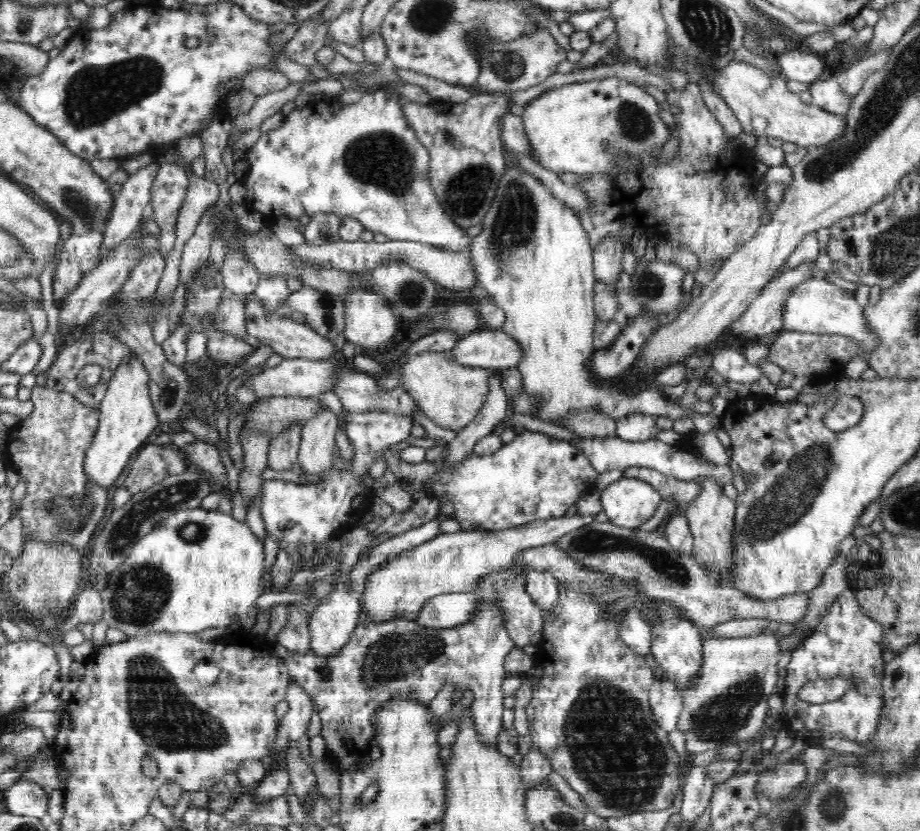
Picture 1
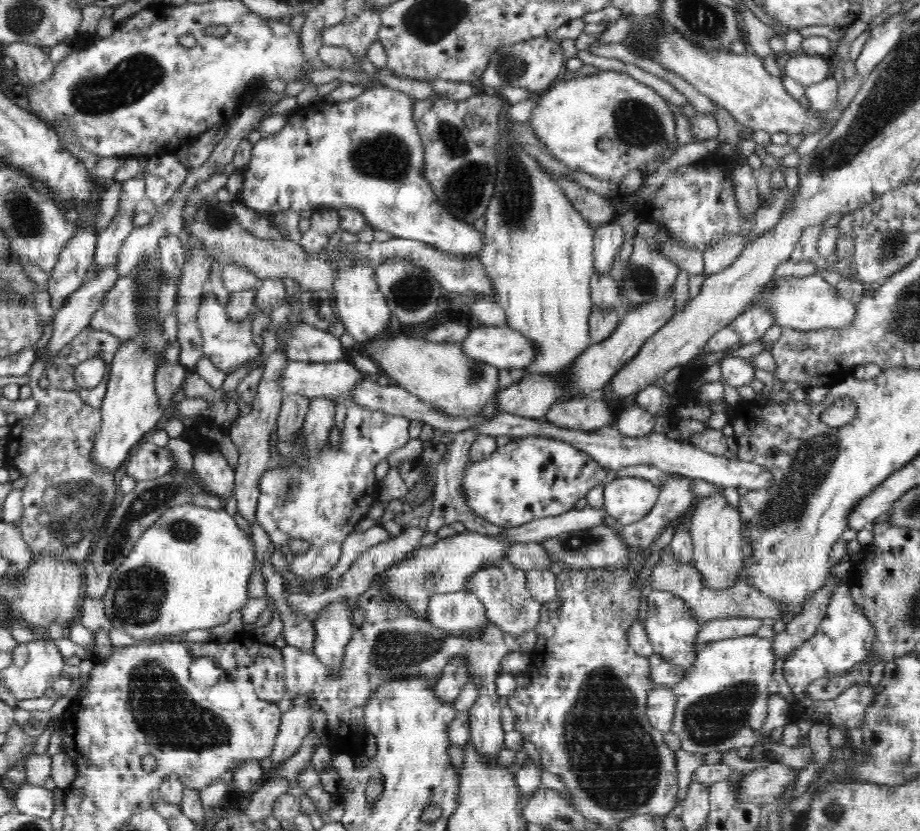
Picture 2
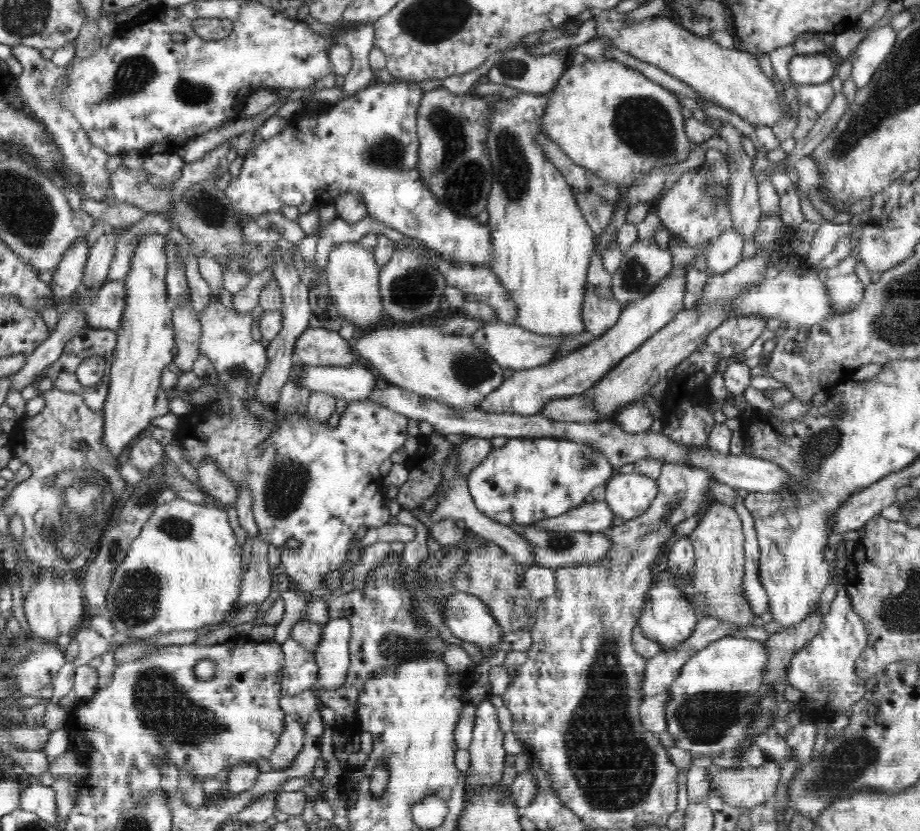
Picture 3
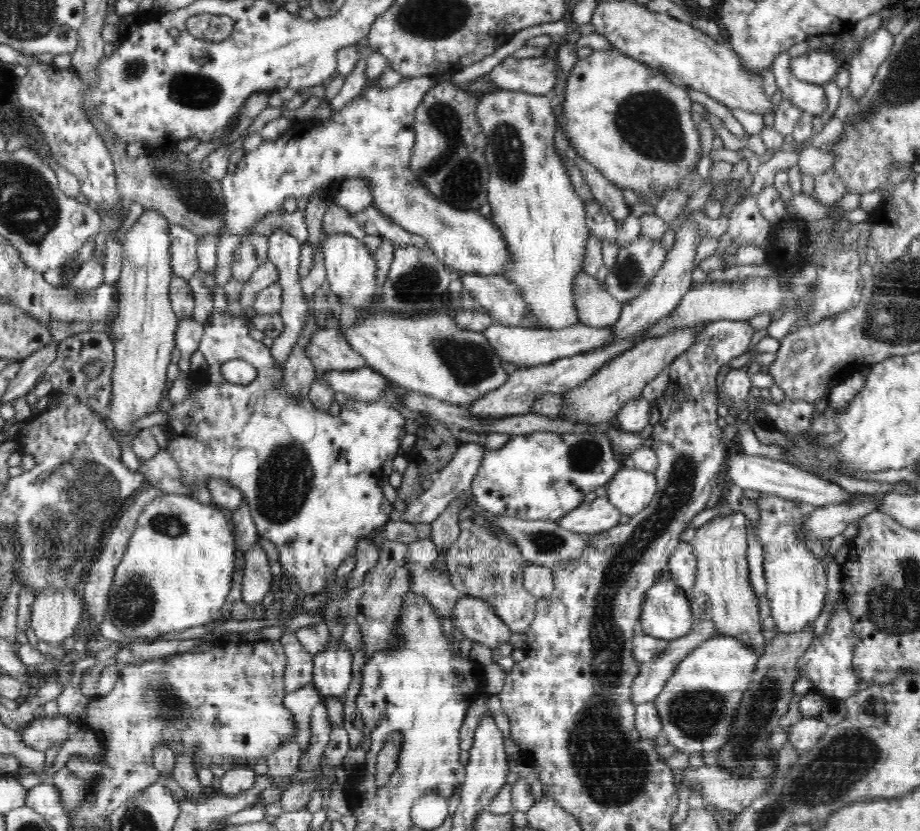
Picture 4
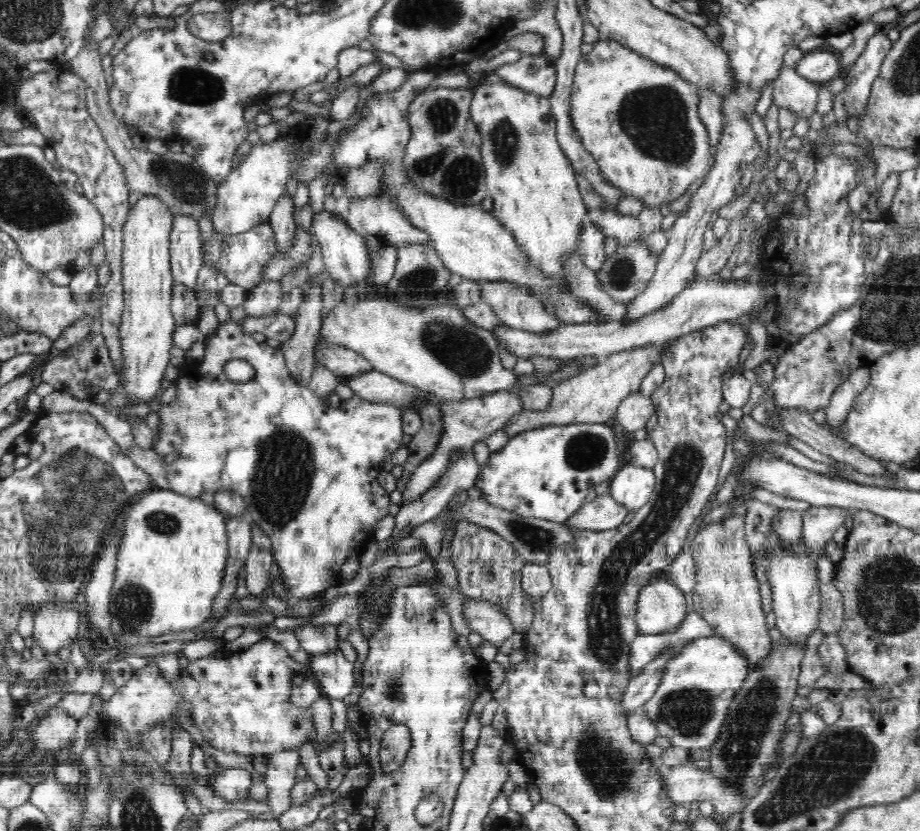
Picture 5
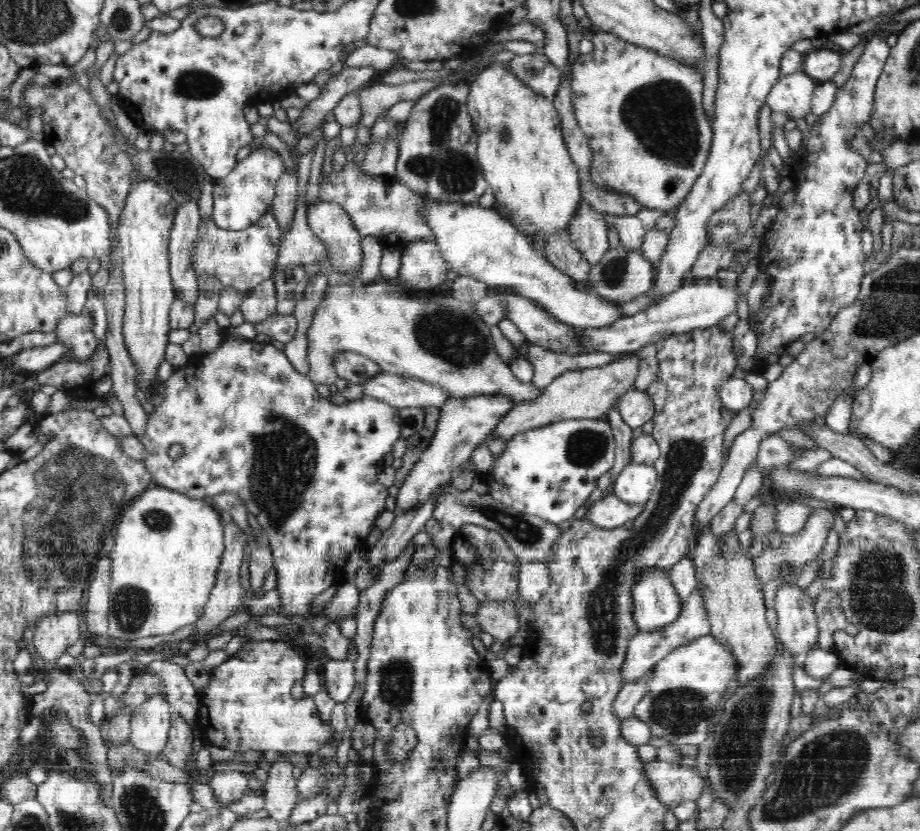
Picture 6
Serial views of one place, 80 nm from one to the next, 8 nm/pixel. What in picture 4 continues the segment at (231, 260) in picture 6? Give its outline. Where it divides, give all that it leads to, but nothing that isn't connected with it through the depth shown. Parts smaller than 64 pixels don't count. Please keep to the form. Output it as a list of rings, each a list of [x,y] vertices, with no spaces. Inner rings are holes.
[[[248,234],[234,252],[232,277],[242,283],[248,282],[254,271],[268,261],[268,247],[268,236]]]

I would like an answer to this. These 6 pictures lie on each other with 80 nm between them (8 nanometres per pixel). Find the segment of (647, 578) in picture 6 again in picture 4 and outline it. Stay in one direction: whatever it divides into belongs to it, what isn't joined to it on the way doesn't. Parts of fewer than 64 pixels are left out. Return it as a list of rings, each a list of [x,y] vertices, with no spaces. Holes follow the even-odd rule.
[[[664,570],[648,590],[642,602],[642,610],[639,616],[638,631],[647,636],[657,637],[666,641],[683,638],[693,631],[696,619],[690,608],[689,595],[680,588]]]

